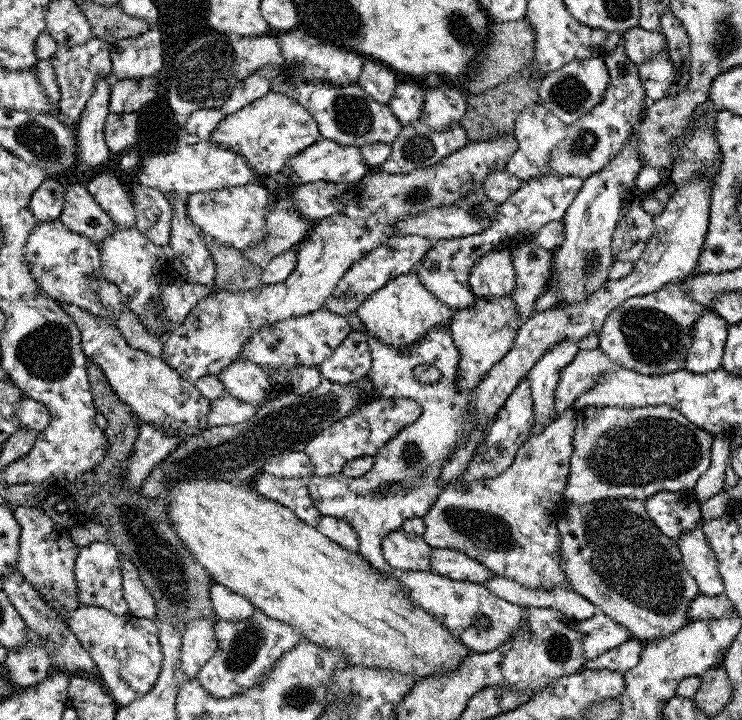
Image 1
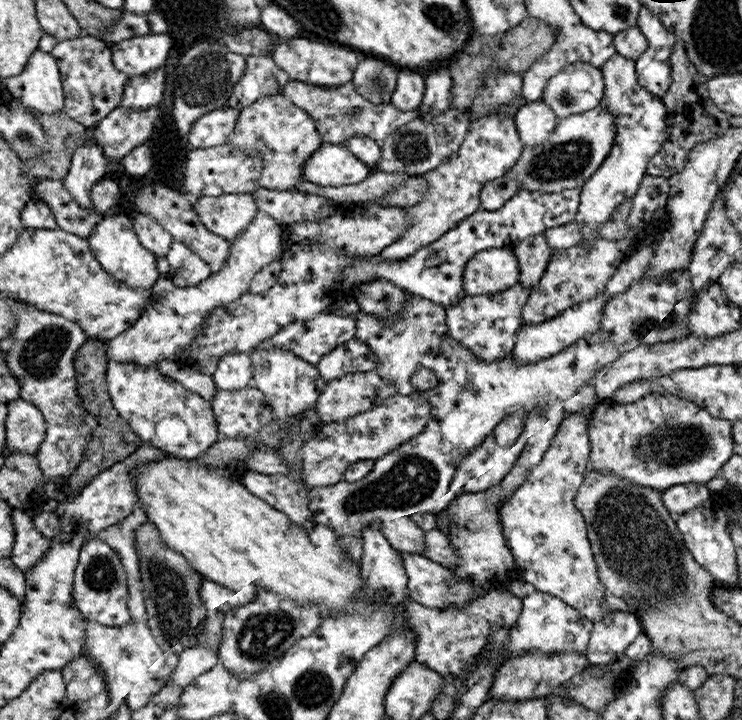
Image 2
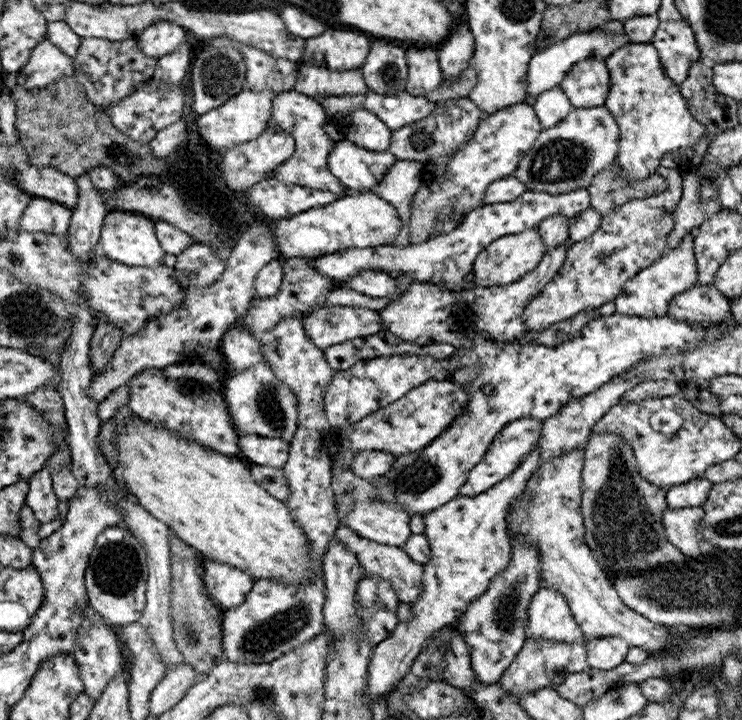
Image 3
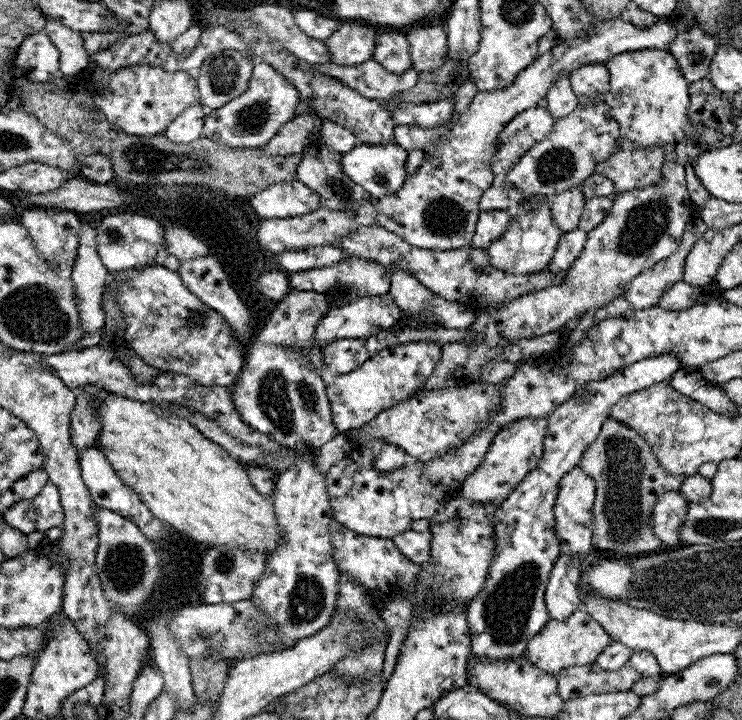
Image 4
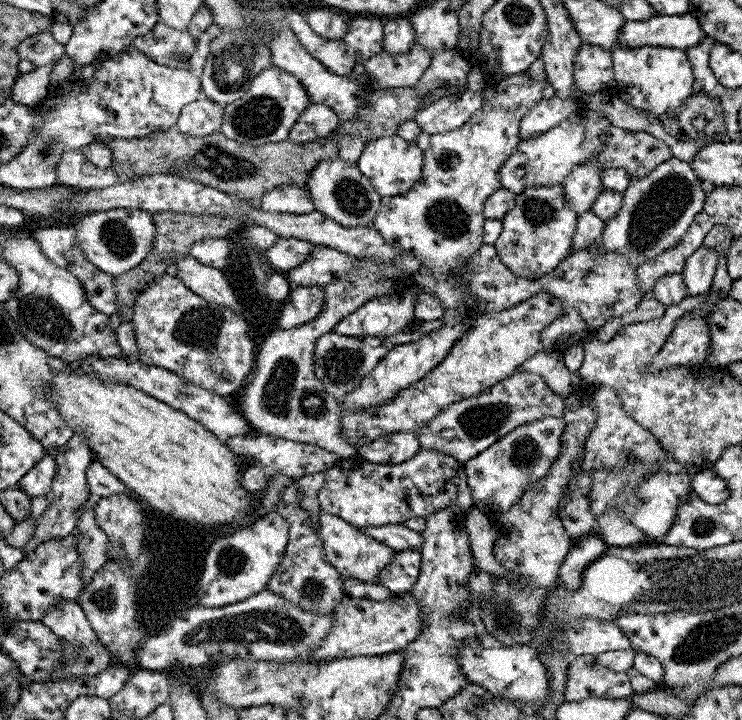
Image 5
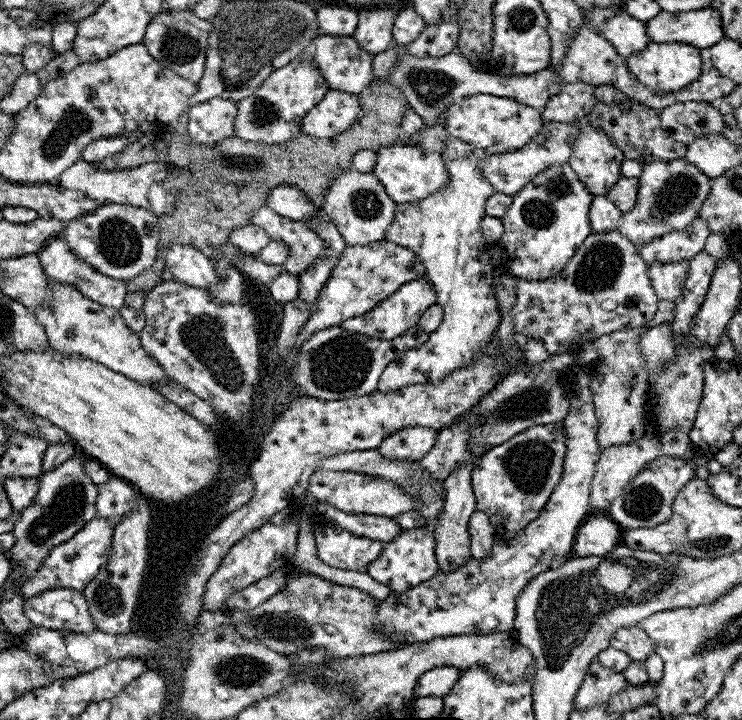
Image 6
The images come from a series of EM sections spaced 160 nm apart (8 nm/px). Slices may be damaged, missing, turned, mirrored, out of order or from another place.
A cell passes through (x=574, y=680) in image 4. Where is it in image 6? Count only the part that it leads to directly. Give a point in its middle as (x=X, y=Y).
(x=601, y=684)

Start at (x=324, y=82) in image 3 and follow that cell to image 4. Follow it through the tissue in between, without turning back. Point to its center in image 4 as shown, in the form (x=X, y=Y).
(x=371, y=80)

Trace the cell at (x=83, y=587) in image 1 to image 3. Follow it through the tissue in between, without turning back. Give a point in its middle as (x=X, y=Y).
(x=117, y=571)

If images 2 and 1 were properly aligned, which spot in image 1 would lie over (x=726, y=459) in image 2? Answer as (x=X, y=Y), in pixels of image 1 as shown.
(x=718, y=465)

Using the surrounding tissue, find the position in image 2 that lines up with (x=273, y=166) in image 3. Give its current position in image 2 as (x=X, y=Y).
(x=265, y=172)

